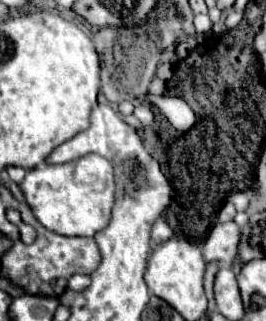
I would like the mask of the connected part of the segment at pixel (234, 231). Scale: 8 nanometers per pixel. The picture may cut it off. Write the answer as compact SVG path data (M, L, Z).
M236 222L214 224L206 240L202 242L204 258L208 262L220 260L224 264L232 264L238 256L238 240L240 240L240 226Z

